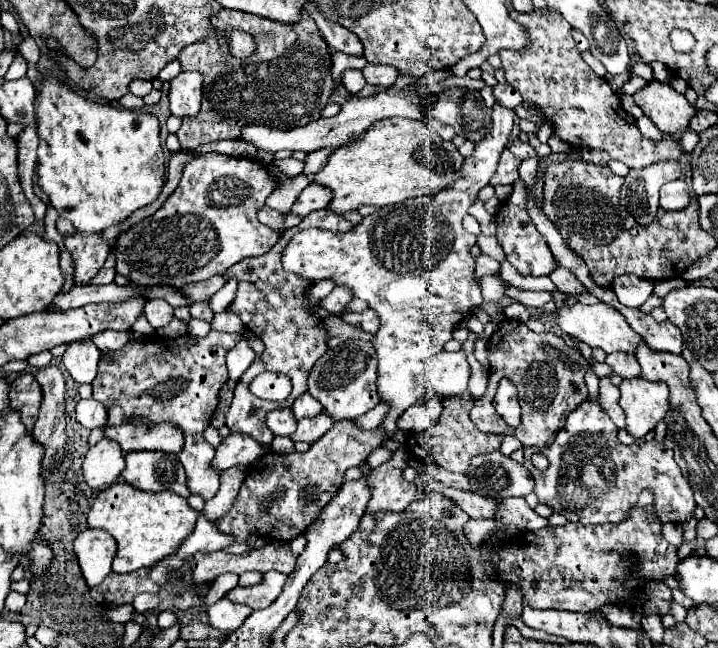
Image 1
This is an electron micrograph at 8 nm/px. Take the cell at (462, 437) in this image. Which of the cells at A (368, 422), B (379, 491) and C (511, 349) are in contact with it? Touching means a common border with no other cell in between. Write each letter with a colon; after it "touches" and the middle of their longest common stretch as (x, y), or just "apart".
A: apart
B: touches (408, 449)
C: touches (476, 426)

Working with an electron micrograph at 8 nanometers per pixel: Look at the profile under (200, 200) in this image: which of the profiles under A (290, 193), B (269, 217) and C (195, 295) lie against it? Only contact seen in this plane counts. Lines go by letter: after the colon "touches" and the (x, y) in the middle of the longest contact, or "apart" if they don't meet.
A: touches (269, 195)
B: touches (264, 224)
C: touches (199, 281)

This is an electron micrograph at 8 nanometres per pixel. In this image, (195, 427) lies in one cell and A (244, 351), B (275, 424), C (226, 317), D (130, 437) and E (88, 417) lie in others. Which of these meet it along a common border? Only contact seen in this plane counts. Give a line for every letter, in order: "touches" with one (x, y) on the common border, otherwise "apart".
A: touches (225, 358)
B: apart
C: touches (227, 332)
D: touches (177, 428)
E: touches (103, 406)

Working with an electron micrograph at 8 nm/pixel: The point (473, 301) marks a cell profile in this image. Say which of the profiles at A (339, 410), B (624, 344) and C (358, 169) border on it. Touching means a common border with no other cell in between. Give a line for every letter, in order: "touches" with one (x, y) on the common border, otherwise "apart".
A: touches (376, 371)
B: apart
C: touches (427, 194)

